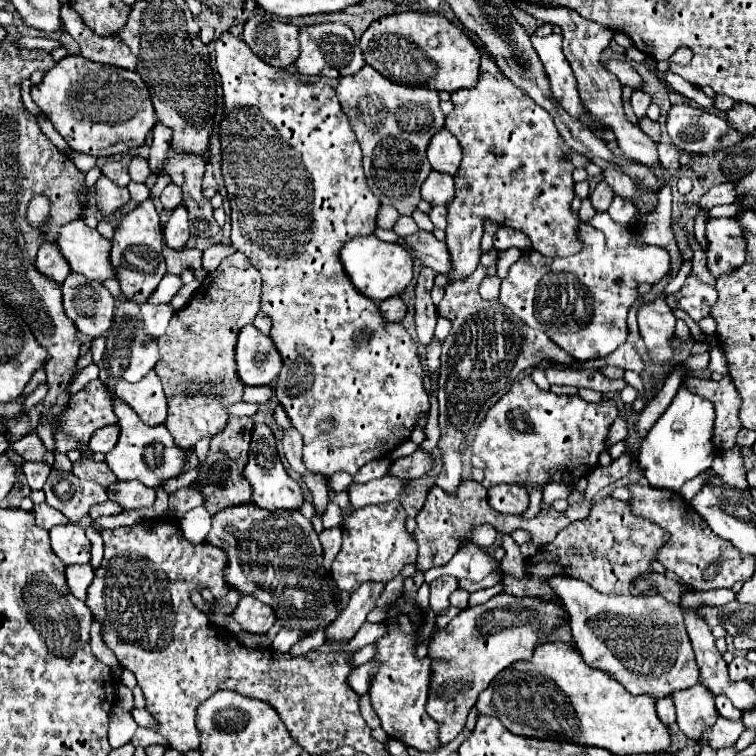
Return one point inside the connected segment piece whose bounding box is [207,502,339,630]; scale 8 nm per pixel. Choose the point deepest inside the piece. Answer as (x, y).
(258, 544)

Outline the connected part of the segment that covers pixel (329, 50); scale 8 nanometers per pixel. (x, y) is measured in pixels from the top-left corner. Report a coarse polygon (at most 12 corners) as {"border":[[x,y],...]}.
{"border":[[345,24],[299,32],[297,70],[341,78],[363,66]]}

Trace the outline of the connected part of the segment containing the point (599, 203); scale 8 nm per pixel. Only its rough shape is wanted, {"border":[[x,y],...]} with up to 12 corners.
{"border":[[601,180],[589,194],[597,212],[611,206],[613,190]]}

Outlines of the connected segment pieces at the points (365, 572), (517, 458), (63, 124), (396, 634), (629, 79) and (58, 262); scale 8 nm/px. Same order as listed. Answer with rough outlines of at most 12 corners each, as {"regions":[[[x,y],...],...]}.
{"regions":[[[399,500],[349,512],[331,566],[339,590],[393,580],[417,560]],[[521,378],[487,412],[473,454],[489,504],[599,464],[619,406]],[[65,56],[31,96],[71,150],[111,158],[157,124],[137,72]],[[389,606],[369,696],[389,738],[439,748],[425,710],[433,660],[417,656],[425,612]],[[611,60],[605,64],[621,84],[633,90],[641,86],[641,76],[629,62]],[[43,244],[37,270],[61,284],[69,276],[57,244]]]}

